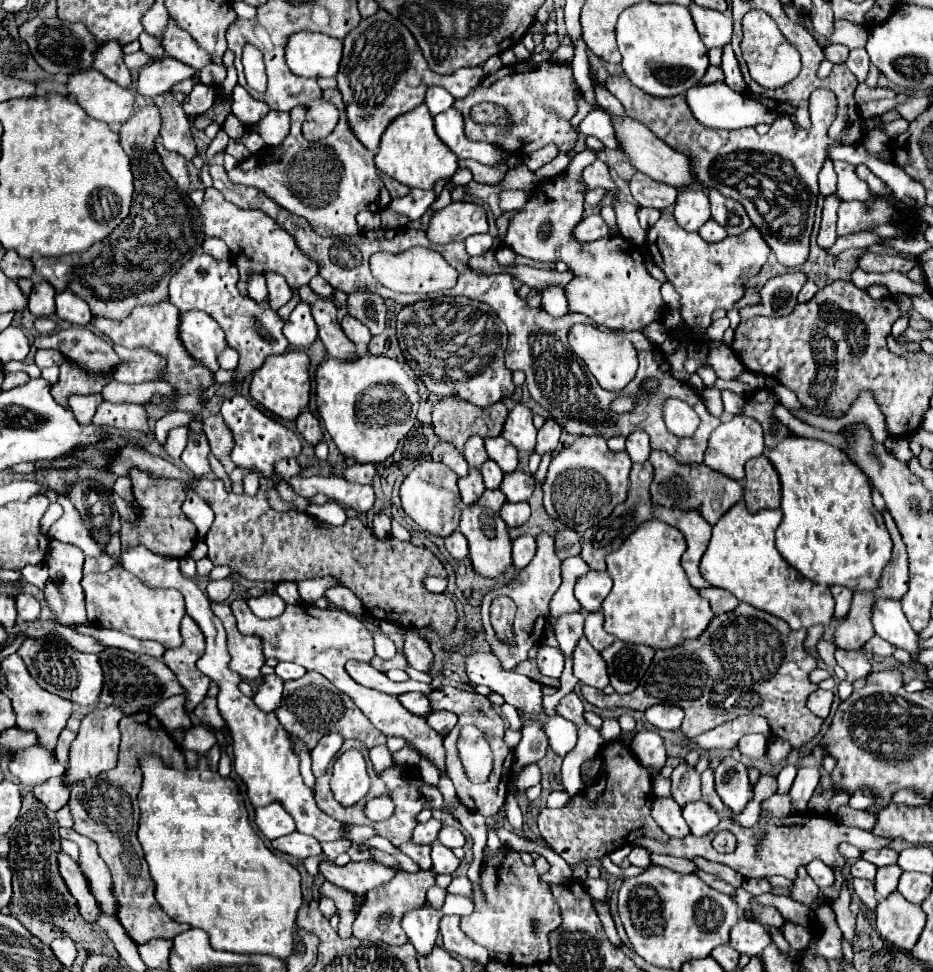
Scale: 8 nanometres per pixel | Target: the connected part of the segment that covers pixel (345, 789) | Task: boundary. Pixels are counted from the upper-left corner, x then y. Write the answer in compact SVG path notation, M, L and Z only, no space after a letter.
M359 750L343 752L333 768L333 796L341 806L355 806L367 796L371 780L367 774L367 762Z

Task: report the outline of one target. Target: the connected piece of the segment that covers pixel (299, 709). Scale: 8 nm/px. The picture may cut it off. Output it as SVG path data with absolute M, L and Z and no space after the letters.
M307 672L303 680L285 682L283 688L283 708L275 712L279 722L297 738L301 738L309 750L315 748L315 744L321 740L323 732L341 732L345 740L355 738L361 740L367 748L385 744L387 736L381 732L373 732L373 724L367 720L367 716L353 704L353 700L339 692L325 676L317 672Z

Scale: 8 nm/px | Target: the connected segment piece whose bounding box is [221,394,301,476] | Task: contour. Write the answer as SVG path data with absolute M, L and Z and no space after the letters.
M241 394L227 398L221 406L221 416L233 432L235 448L233 448L233 462L241 468L259 468L265 476L273 474L273 464L283 458L295 458L301 452L301 442L293 430L285 428L277 420L265 416L255 404L251 404Z

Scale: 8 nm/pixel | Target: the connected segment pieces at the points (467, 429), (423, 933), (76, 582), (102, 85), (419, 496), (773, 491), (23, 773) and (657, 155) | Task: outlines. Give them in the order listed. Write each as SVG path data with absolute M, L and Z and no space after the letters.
M443 396L433 408L433 428L435 428L435 434L443 442L449 442L459 452L463 452L463 446L471 436L481 436L481 438L499 436L503 432L507 412L509 410L507 410L505 402L497 402L497 404L487 406L487 408L481 408L481 406L475 406L475 404L459 398L459 396Z
M423 904L423 908L417 908L417 910L405 912L401 920L401 928L419 954L427 954L435 946L441 918L443 918L443 912L431 908L429 904Z
M51 540L49 552L47 552L47 562L49 562L49 578L45 582L45 588L41 590L41 598L45 600L45 606L51 610L51 620L63 626L77 626L77 624L87 624L87 614L85 614L85 596L81 588L81 570L83 570L83 552L79 548Z
M85 70L73 74L67 82L69 96L95 120L107 124L123 124L133 116L135 94L129 88L121 88L113 80L107 80L97 70Z
M433 460L417 464L401 484L401 502L405 514L411 520L415 520L415 524L421 530L447 538L457 530L459 516L461 516L461 496L459 496L457 480L459 476L455 476L455 472L451 472L451 468L447 468L445 464Z
M751 458L745 464L745 502L751 512L759 512L763 508L779 508L781 504L781 482L773 464L765 458Z
M31 746L25 750L15 750L11 754L9 770L21 784L39 786L53 776L63 776L65 768L57 762L53 752L43 746Z
M613 118L613 126L615 126L615 134L617 134L617 140L621 142L623 150L625 150L625 156L629 158L629 162L633 164L635 170L651 176L653 180L659 180L667 186L673 186L673 188L681 188L681 186L689 186L689 184L695 184L697 178L691 170L691 160L689 156L685 156L683 152L677 152L673 150L671 146L667 146L663 140L659 140L655 134L651 134L645 126L637 124L635 120L631 118Z

